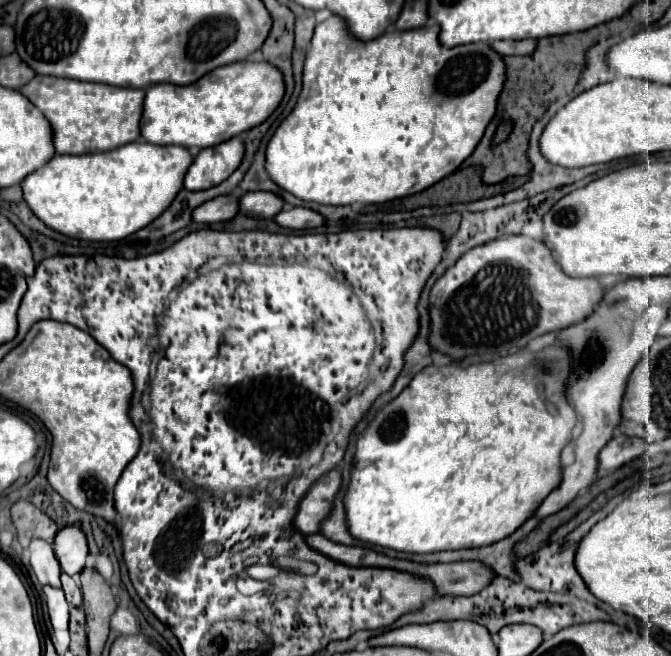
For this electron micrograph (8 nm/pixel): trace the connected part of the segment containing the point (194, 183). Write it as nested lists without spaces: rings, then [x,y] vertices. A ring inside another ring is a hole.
[[[242,136],[226,140],[218,146],[204,148],[192,160],[186,176],[184,188],[188,190],[204,190],[224,182],[242,162],[244,156],[244,142]]]

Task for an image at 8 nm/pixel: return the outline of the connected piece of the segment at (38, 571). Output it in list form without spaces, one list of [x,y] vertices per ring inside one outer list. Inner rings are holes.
[[[32,540],[30,544],[30,564],[40,584],[52,588],[62,588],[60,584],[60,564],[54,556],[54,548],[44,540]]]

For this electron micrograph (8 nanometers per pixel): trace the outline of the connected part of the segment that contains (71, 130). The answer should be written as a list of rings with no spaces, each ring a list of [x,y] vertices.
[[[34,76],[20,92],[46,116],[54,134],[56,154],[94,154],[118,148],[140,138],[138,122],[142,114],[144,90],[112,88],[108,84],[88,84],[68,78]]]

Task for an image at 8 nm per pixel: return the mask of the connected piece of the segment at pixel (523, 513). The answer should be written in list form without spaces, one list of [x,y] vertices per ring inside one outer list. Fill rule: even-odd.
[[[548,346],[540,352],[520,350],[512,356],[498,358],[496,362],[472,364],[468,368],[458,368],[450,364],[444,368],[428,366],[420,370],[394,400],[390,400],[386,406],[380,408],[376,418],[356,438],[354,466],[350,472],[348,492],[344,496],[348,532],[360,542],[390,548],[396,552],[412,552],[412,554],[478,548],[510,536],[536,512],[536,508],[540,506],[540,500],[544,500],[544,496],[548,496],[548,492],[552,492],[552,488],[560,484],[560,450],[572,440],[572,430],[578,422],[578,414],[564,400],[564,380],[568,378],[568,374],[570,374],[570,356],[566,348],[560,348],[560,346]]]

